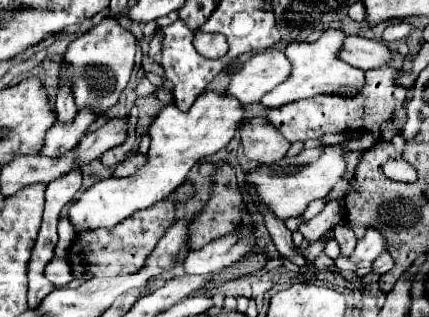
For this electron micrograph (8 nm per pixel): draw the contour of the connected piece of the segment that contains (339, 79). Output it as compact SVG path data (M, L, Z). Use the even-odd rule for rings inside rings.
M326 28L322 36L316 42L292 42L286 46L286 56L292 62L292 74L286 82L276 86L268 96L260 100L264 108L278 108L282 104L302 100L302 98L312 98L316 94L330 94L336 92L338 88L350 86L350 88L362 88L364 86L364 72L360 68L352 68L344 60L340 60L340 48L348 34L340 28Z

